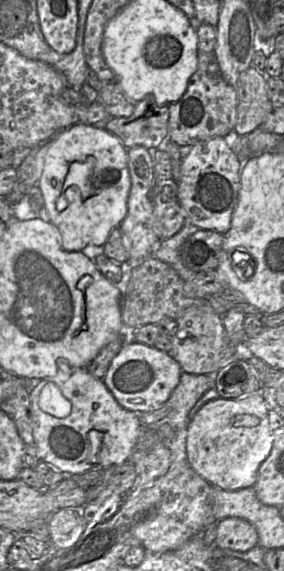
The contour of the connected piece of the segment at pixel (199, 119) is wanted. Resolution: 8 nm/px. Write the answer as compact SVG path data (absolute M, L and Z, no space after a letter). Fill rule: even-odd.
M198 53L198 66L190 77L188 87L177 102L169 105L168 138L189 148L195 142L215 136L226 136L234 131L237 122L238 94L232 85L223 78L214 53Z

